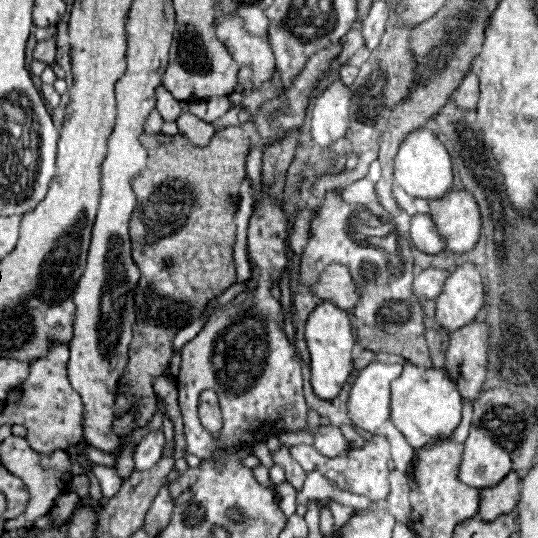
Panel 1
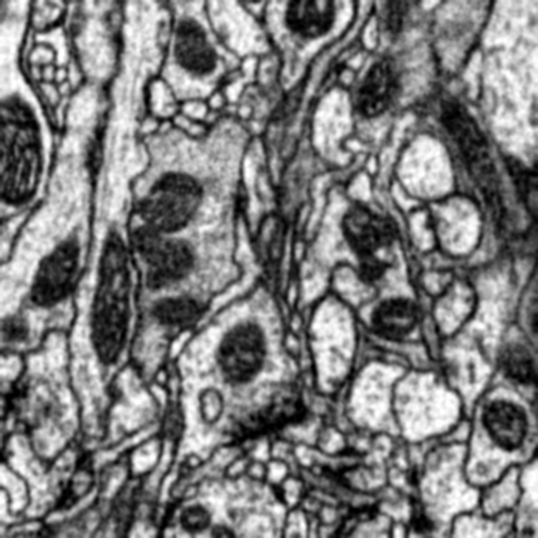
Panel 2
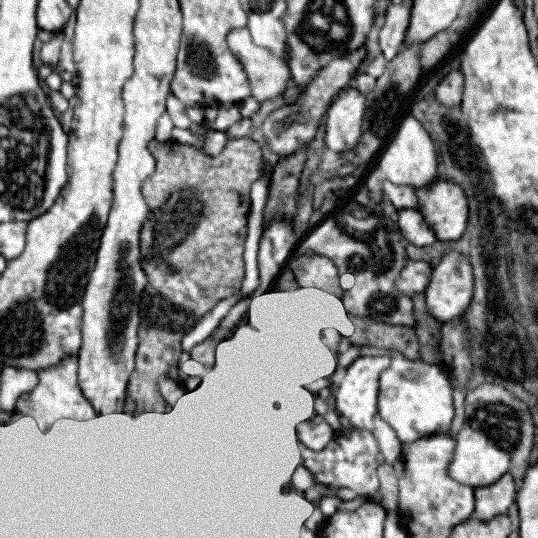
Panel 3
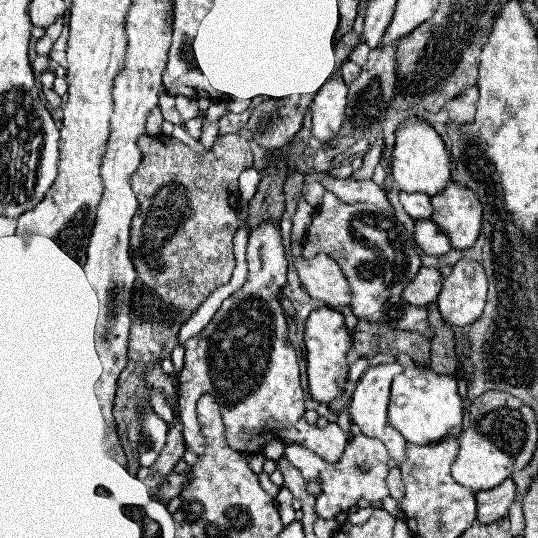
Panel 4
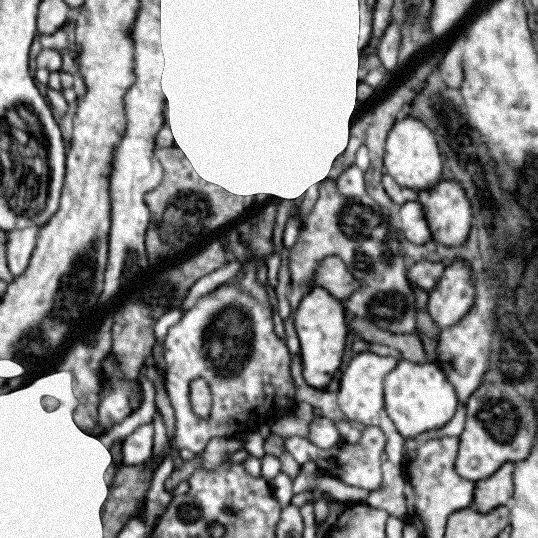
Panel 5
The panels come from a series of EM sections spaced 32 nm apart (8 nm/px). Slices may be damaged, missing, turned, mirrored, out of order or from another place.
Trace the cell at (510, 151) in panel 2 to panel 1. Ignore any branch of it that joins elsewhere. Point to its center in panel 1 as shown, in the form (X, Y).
(521, 109)

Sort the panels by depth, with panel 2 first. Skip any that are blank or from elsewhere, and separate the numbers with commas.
2, 5, 1, 3, 4

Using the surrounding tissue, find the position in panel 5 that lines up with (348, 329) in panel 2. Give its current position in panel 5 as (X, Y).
(338, 319)

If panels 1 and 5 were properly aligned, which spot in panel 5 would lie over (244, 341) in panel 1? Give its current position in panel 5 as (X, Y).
(231, 328)

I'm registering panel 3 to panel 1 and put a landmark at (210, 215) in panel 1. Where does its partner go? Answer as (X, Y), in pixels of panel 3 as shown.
(221, 222)

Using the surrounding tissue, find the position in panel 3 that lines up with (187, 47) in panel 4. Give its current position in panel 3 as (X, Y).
(195, 52)

